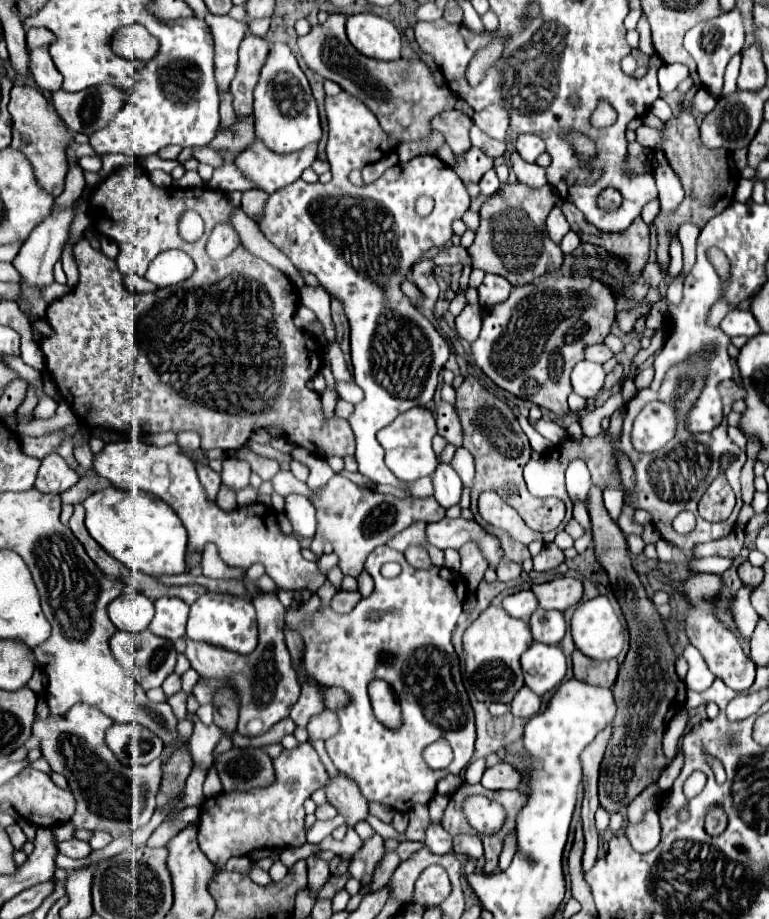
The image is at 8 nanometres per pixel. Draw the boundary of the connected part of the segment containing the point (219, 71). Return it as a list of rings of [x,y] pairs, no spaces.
[[[210,13],[206,17],[206,23],[214,37],[214,73],[218,93],[224,93],[228,91],[230,81],[236,75],[238,47],[248,31],[248,23],[230,19],[228,15],[210,15]]]

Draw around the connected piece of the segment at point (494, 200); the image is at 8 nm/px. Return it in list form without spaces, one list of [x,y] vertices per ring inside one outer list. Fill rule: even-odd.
[[[520,181],[506,183],[480,207],[480,227],[474,243],[468,247],[472,267],[484,273],[496,273],[512,285],[532,283],[544,273],[558,269],[562,265],[562,249],[546,231],[546,217],[556,203],[558,193],[552,185],[532,189]]]

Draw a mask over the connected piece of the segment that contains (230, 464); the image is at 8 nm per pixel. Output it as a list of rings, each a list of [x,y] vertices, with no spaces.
[[[226,459],[224,469],[222,469],[222,481],[236,481],[236,491],[248,487],[250,479],[250,465],[246,461],[236,461],[236,459]]]

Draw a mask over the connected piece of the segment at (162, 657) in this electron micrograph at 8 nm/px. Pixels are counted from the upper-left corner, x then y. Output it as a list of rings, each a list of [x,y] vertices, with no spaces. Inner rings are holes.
[[[116,631],[110,639],[110,647],[112,647],[116,661],[122,665],[122,669],[128,675],[132,675],[144,691],[148,691],[152,687],[160,687],[164,683],[164,679],[174,671],[174,665],[176,665],[176,651],[174,651],[172,641],[156,637],[150,631],[142,631],[138,635],[132,635],[126,631]],[[158,643],[166,643],[164,649]]]

